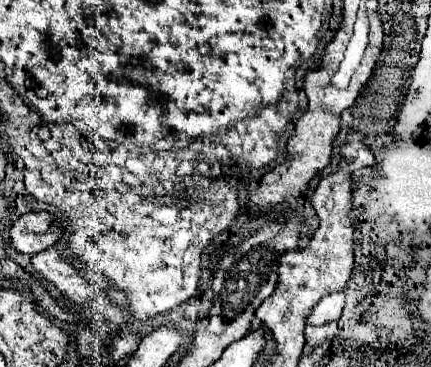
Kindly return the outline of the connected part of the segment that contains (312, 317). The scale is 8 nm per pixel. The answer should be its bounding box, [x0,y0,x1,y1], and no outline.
[305,292,345,326]

